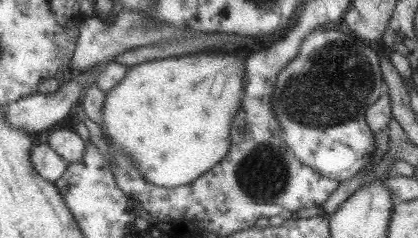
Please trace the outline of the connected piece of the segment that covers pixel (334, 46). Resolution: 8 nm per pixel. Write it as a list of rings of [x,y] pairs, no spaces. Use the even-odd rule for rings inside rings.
[[[317,28],[303,40],[299,55],[277,76],[272,106],[283,130],[285,145],[301,163],[325,177],[339,180],[340,183],[352,178],[372,160],[376,150],[375,136],[368,128],[365,114],[380,98],[383,83],[379,55],[368,43],[352,33]]]

